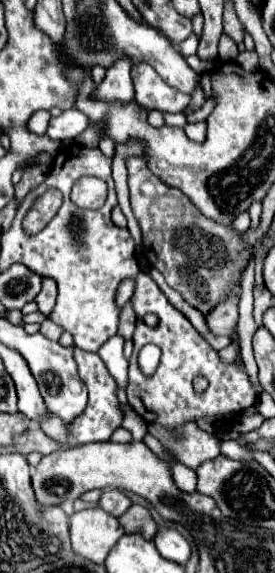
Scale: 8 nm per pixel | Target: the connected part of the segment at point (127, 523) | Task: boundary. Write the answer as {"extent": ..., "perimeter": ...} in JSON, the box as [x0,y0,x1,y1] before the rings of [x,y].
{"extent":[118,504,158,540],"perimeter":[[[140,504],[130,506],[118,520],[120,520],[120,524],[122,524],[122,528],[126,532],[140,532],[148,540],[152,540],[154,534],[156,534],[156,530],[158,530],[158,526],[156,526],[150,510],[144,508],[144,506],[140,506]]]}

